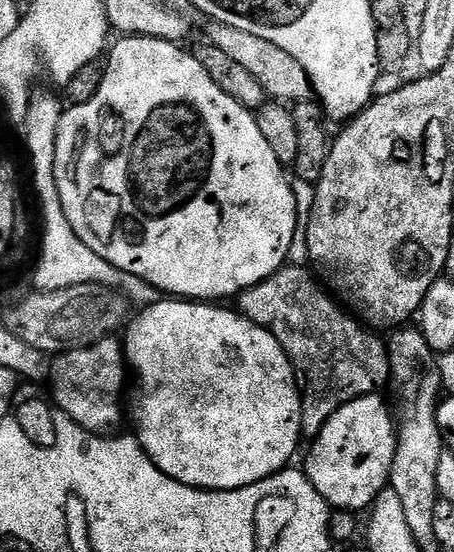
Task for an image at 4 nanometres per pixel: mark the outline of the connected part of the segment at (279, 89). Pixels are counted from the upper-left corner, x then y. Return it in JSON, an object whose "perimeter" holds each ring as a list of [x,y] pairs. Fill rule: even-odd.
{"perimeter":[[[216,21],[210,22],[209,25],[208,42],[223,49],[223,53],[228,53],[235,61],[239,61],[243,69],[255,73],[255,79],[263,85],[266,96],[277,101],[300,101],[314,94],[314,84],[309,79],[309,74],[305,72],[303,65],[299,65],[299,61],[295,61],[295,57],[291,57],[291,53],[287,53],[287,49],[279,49],[279,45],[271,45],[267,37],[256,31],[235,29],[231,25]]]}

